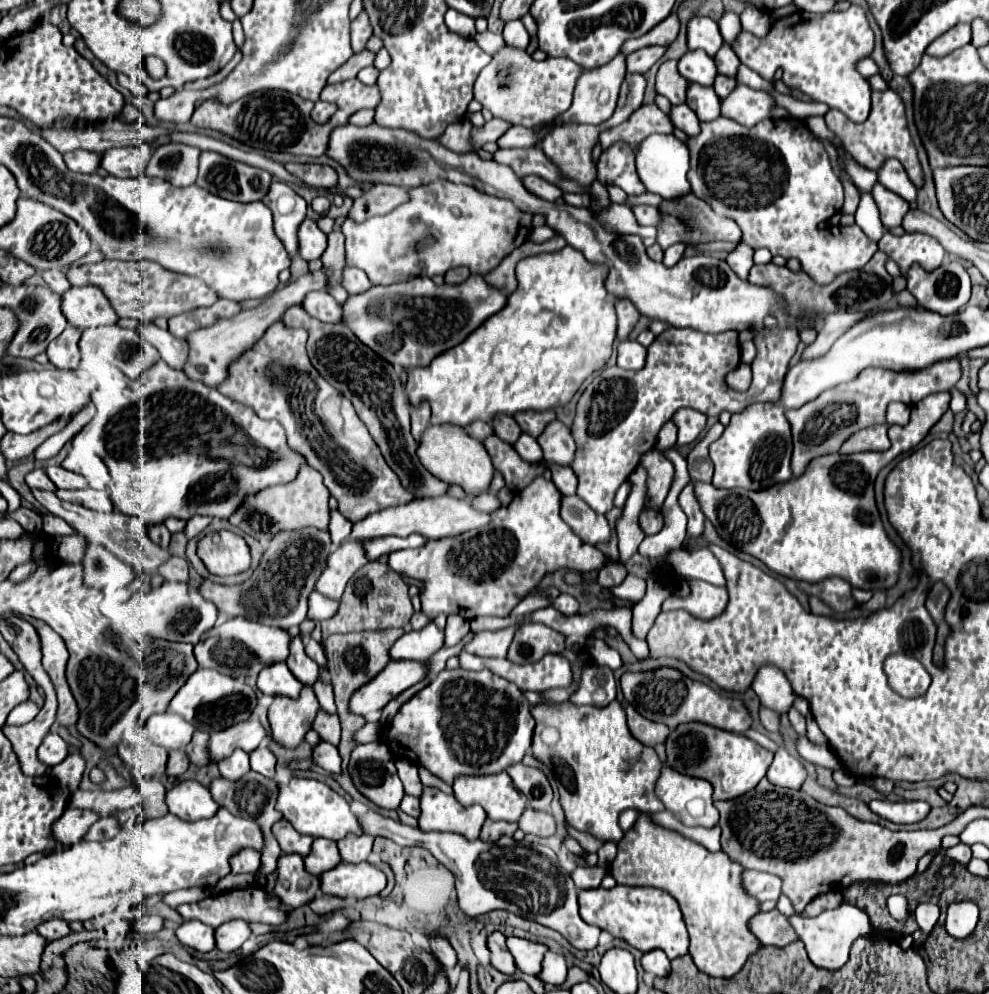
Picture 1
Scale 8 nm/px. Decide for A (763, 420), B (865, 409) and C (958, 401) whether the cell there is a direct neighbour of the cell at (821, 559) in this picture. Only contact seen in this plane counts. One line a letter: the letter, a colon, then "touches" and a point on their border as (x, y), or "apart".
A: touches (748, 489)
B: touches (811, 461)
C: touches (950, 398)

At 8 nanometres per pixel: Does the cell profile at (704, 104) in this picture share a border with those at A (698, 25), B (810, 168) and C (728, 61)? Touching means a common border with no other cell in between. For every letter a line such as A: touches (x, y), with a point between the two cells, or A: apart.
A: apart
B: touches (711, 120)
C: apart

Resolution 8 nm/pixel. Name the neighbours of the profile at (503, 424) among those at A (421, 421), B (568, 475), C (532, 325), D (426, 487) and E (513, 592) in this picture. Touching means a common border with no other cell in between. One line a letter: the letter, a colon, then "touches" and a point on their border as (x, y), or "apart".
A: apart
B: apart
C: touches (502, 414)
D: apart
E: touches (503, 440)

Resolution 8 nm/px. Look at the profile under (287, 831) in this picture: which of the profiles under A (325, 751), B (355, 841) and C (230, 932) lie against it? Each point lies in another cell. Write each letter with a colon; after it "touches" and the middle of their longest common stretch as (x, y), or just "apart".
A: apart
B: apart
C: apart

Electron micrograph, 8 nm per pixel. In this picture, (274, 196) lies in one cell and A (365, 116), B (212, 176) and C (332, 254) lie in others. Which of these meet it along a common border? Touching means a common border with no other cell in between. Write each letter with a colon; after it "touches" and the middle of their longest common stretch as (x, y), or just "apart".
A: apart
B: touches (268, 190)
C: apart

